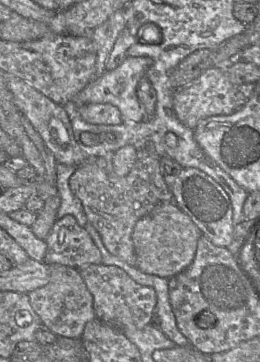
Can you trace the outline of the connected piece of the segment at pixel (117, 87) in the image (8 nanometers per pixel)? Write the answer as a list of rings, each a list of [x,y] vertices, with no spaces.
[[[126,56],[122,63],[114,70],[106,70],[102,75],[95,76],[93,80],[73,98],[70,105],[63,107],[68,107],[69,111],[76,112],[76,106],[78,107],[79,105],[108,103],[118,108],[123,122],[141,122],[144,120],[144,111],[137,98],[137,86],[152,63],[153,60],[149,57]]]

